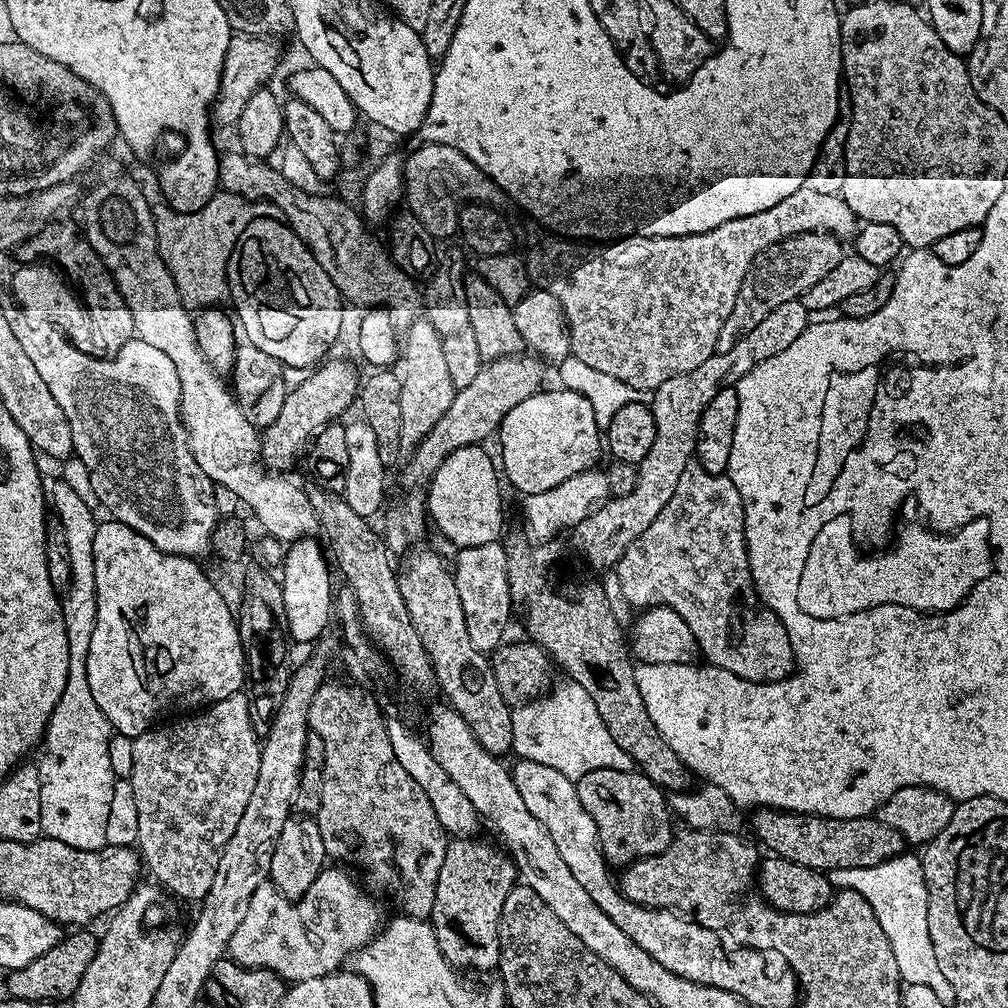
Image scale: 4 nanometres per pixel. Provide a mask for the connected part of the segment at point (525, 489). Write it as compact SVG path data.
M548 391L535 392L526 402L518 402L502 418L498 429L503 479L524 496L554 490L554 486L574 478L574 474L593 471L599 465L600 448L602 452L602 430L594 422L594 406L582 394Z

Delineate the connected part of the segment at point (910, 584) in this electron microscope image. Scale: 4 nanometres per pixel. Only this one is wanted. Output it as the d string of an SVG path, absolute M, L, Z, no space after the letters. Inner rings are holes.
M831 515L829 520L818 530L818 534L814 534L814 542L810 542L810 554L806 554L806 566L802 566L802 578L798 578L798 606L803 612L812 612L815 609L815 604L818 607L824 608L844 608L840 610L851 610L852 612L864 612L867 608L874 606L886 606L887 604L897 604L903 608L911 608L913 610L923 607L928 610L936 604L936 596L957 596L956 598L963 598L969 596L971 592L978 586L978 582L982 582L988 577L988 550L987 550L987 532L988 524L981 522L981 520L971 520L969 524L965 524L963 528L955 529L945 540L936 539L936 536L929 536L928 533L920 531L920 528L911 528L911 539L904 541L902 545L898 545L894 550L886 550L880 557L866 556L860 552L852 556L852 552L857 548L848 548L848 540L844 540L844 536L848 536L848 527L852 525L852 519L847 516Z

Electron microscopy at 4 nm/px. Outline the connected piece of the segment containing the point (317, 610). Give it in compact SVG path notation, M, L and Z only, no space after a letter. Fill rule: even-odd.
M313 537L293 541L285 551L280 578L287 618L287 635L298 642L314 641L328 626L334 612L332 571L323 547Z

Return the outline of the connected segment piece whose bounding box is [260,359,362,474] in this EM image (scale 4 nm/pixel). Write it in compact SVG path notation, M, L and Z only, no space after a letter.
M332 360L321 363L314 371L311 371L300 384L295 385L289 391L286 402L282 402L282 414L278 414L278 418L274 418L274 422L269 428L260 432L260 459L264 461L269 469L275 470L277 473L284 474L296 464L296 459L305 455L306 449L309 447L310 441L315 437L316 433L327 424L337 423L341 419L340 415L347 410L348 407L355 405L358 400L358 393L362 383L362 376L356 373L356 368L348 360Z

